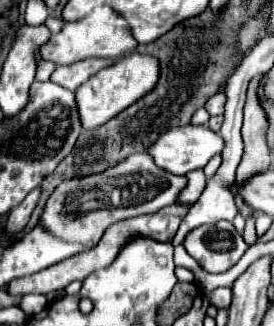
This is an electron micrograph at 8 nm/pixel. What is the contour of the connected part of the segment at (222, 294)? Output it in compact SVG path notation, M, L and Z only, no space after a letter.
M221 287L209 293L209 303L217 309L227 309L231 305L231 287Z

